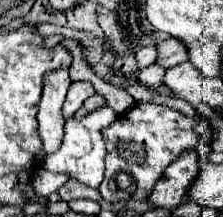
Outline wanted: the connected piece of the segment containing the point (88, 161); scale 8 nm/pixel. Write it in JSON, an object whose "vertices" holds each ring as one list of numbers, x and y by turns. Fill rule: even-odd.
{"vertices":[[102,106,90,114,86,114,82,120,68,118,64,126,64,140,62,146,54,152,42,158,40,166,50,170,50,172,66,172,70,178,80,180,86,186,98,188,102,178,104,178,104,156,106,156,106,146,102,140,102,128,110,126,118,118,118,112,110,106]]}

